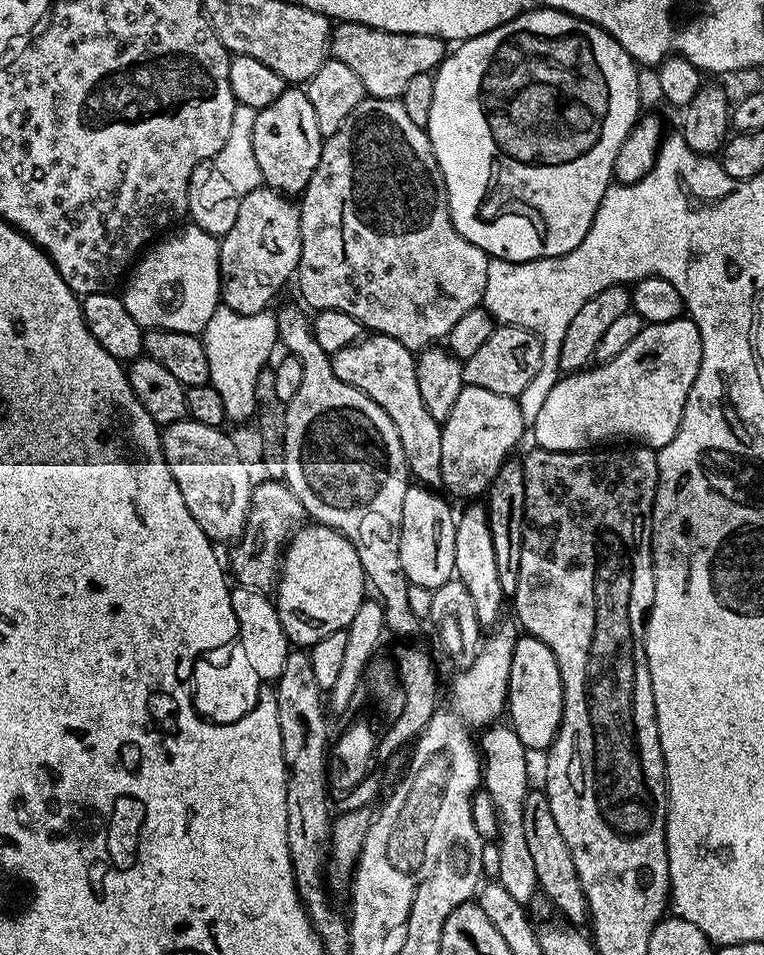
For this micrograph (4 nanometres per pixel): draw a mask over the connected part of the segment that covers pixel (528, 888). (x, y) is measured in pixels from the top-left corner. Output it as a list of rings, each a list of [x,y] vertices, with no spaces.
[[[500,726],[485,727],[478,736],[478,748],[482,753],[482,788],[488,792],[497,818],[500,853],[499,871],[496,880],[510,894],[510,898],[514,898],[522,905],[527,905],[529,903],[528,899],[534,894],[537,895],[538,892],[536,875],[534,874],[534,861],[530,855],[530,849],[526,847],[526,829],[522,826],[522,806],[526,794],[530,790],[530,784],[528,784],[528,756],[530,756],[530,752],[529,749],[525,748],[524,743],[520,741],[518,734],[511,726],[496,727]]]

